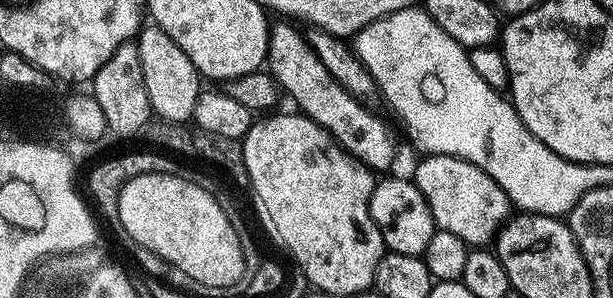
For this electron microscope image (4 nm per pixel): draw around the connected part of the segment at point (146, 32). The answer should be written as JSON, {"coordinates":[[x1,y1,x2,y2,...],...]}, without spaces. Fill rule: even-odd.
{"coordinates":[[144,26,138,34,136,44,152,112,160,120,180,124,188,122,201,92,200,72,197,72,187,53,161,27]]}

